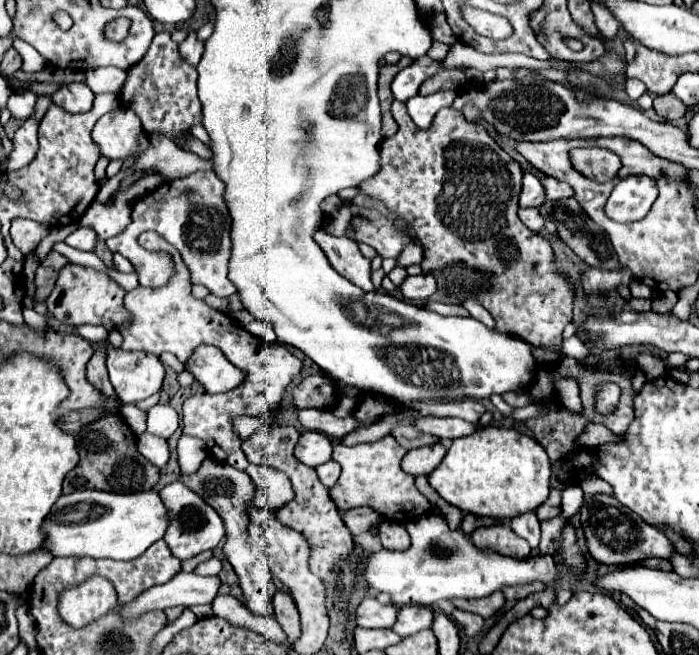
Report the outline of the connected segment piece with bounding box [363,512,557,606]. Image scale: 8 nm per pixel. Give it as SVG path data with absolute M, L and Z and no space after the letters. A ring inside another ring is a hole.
M423 514L405 525L411 537L411 548L405 552L379 550L367 556L363 564L363 576L369 588L377 592L387 592L395 606L421 604L431 606L437 600L451 598L483 598L501 586L523 584L531 580L549 582L557 576L557 564L551 554L535 552L531 560L513 560L501 556L493 550L479 550L461 530L449 530L443 516ZM419 600L419 602L403 602Z

